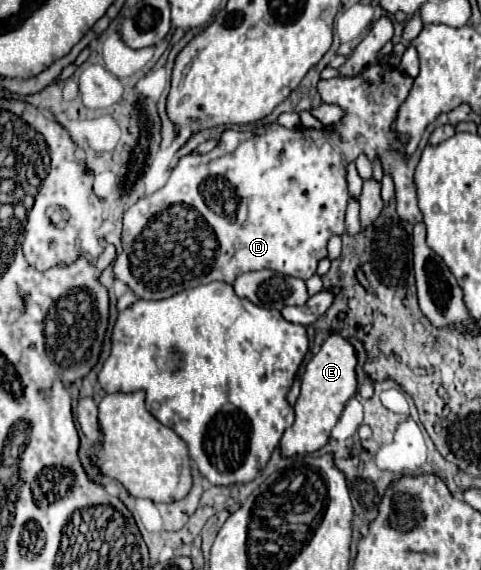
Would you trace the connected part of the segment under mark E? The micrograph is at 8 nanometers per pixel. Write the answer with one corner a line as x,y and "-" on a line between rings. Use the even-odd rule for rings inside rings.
331,335
317,355
311,357
311,361
305,365
305,371
301,375
301,395
295,403
295,423
283,433
281,437
281,457
293,457
293,455
305,455
319,451
327,441
329,433
335,427
347,399
355,395
357,379
355,379
355,349
349,345
347,339
341,335

